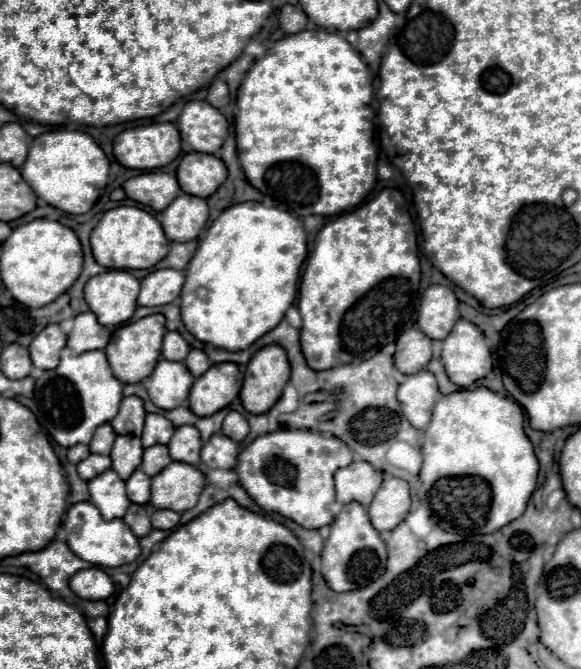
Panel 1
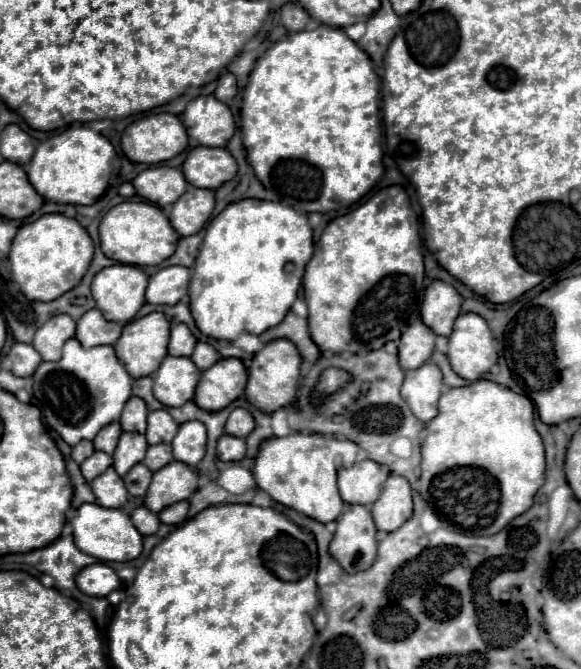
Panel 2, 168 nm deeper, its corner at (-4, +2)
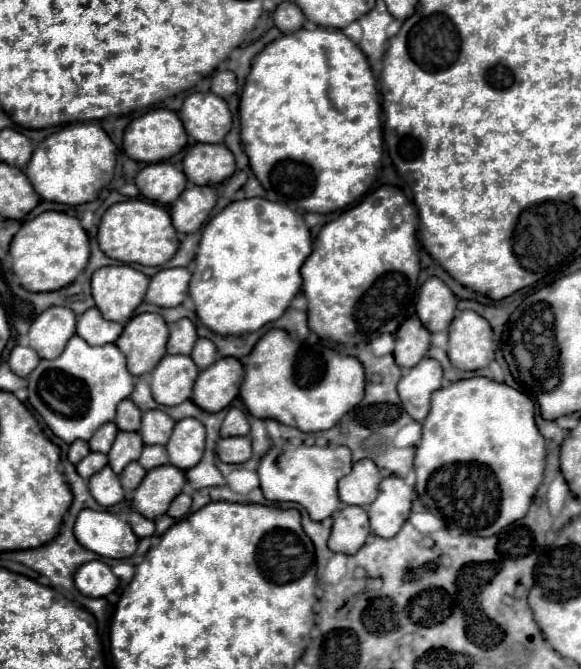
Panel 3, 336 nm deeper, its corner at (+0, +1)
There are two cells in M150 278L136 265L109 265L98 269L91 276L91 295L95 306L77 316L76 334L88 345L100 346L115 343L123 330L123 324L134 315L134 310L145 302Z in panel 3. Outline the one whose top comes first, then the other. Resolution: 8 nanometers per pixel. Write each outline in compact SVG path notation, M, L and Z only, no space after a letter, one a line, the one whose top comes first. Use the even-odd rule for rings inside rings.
M109 265L98 269L91 276L91 295L95 307L107 321L125 324L134 315L134 310L145 302L145 294L150 278L136 265Z
M95 306L77 316L76 334L88 345L100 346L115 343L123 330L123 324L107 321Z

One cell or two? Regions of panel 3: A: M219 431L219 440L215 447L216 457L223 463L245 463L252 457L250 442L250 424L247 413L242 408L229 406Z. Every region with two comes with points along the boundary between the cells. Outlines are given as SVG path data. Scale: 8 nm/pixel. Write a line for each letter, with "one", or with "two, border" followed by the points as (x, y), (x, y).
A: two, border (248, 436), (234, 436), (220, 437)

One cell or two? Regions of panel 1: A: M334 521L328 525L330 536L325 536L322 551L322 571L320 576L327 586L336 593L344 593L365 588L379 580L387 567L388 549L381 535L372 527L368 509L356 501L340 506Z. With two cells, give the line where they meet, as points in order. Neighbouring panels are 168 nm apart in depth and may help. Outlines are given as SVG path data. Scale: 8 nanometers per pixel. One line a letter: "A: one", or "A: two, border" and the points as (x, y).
A: one

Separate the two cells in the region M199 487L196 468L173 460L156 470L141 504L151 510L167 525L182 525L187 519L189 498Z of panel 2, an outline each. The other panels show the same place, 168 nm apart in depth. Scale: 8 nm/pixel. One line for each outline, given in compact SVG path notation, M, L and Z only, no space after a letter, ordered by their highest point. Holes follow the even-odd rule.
M173 460L153 473L152 482L141 504L157 515L175 502L188 500L198 487L197 469Z
M183 500L180 502L175 502L171 506L162 509L157 516L161 520L161 523L167 525L182 525L187 519L187 514L189 510L189 500Z

